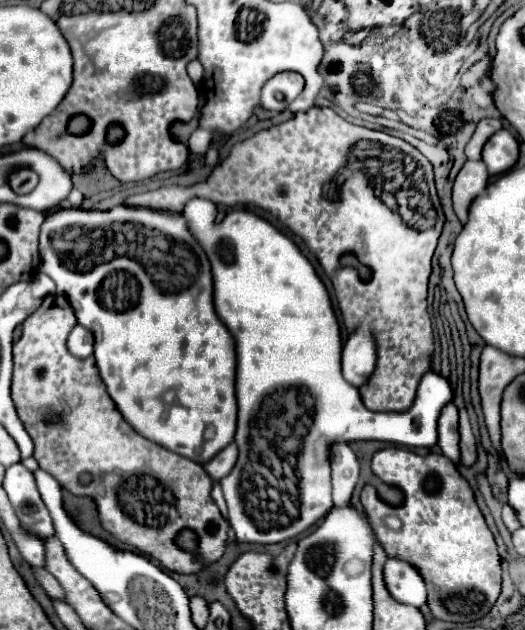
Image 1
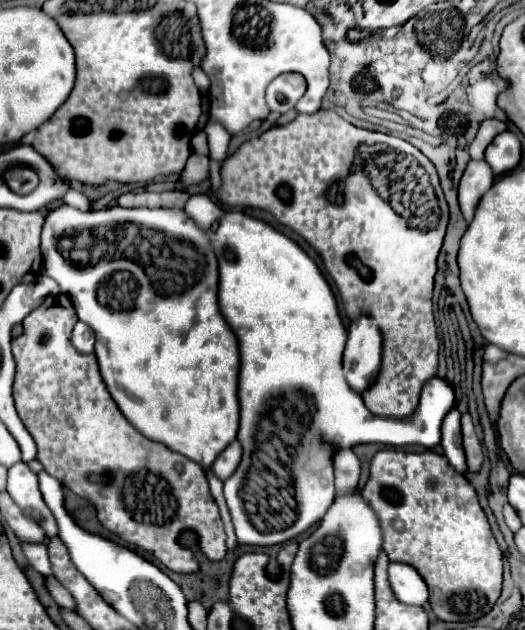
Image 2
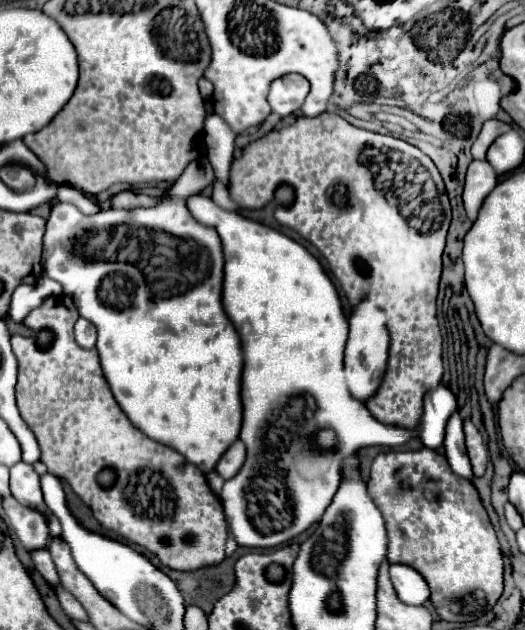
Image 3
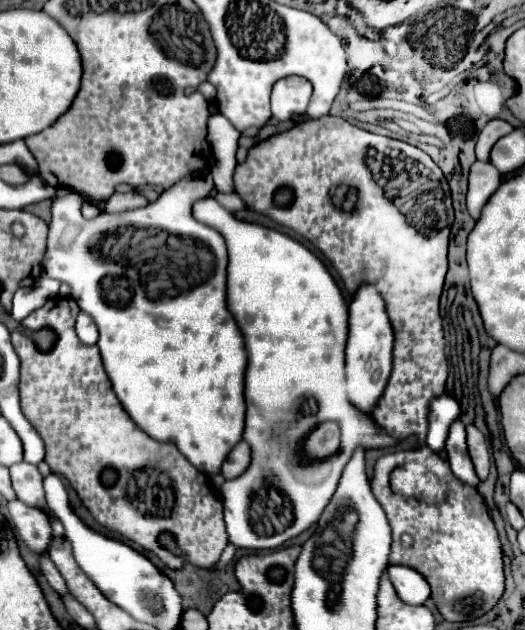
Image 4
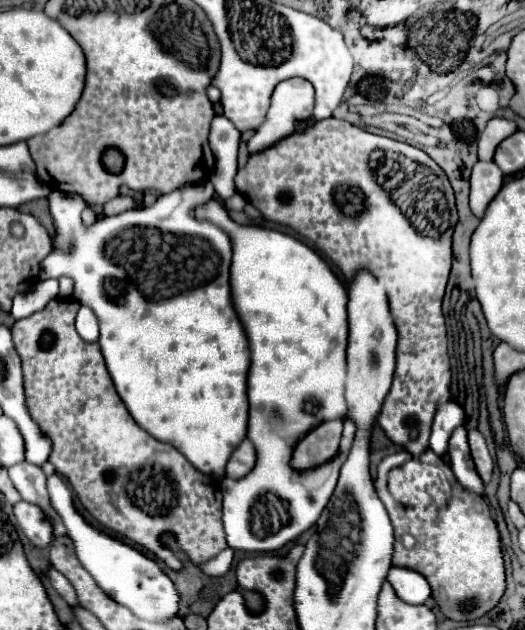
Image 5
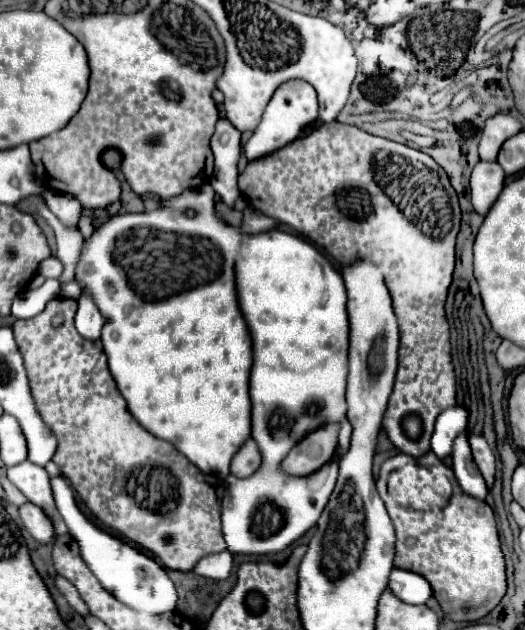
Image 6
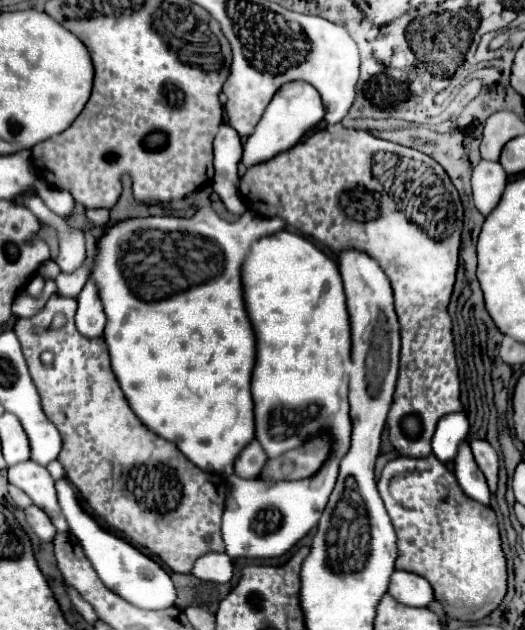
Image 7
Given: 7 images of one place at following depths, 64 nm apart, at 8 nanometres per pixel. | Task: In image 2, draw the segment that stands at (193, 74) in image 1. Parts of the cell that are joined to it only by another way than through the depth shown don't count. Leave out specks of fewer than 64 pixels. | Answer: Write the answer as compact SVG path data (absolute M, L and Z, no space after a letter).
M196 67L192 73L194 82L201 94L207 94L210 87L210 80L201 67Z

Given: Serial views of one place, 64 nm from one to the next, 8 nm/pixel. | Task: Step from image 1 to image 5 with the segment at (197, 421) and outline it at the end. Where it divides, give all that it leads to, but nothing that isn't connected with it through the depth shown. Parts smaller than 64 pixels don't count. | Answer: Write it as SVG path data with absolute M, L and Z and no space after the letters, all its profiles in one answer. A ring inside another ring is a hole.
M210 180L200 184L186 184L174 192L162 194L148 208L104 216L86 226L80 218L84 200L78 194L64 194L54 190L48 200L56 234L52 240L52 252L42 260L40 266L46 278L68 276L74 282L74 298L82 306L92 308L96 314L100 322L98 344L104 354L106 368L114 380L118 396L134 416L136 424L156 440L172 442L172 446L176 446L202 474L224 476L228 456L246 438L246 372L250 366L250 350L230 300L230 238L218 226L192 216L192 210L198 204L208 202L212 196L214 186ZM118 242L158 246L158 258L166 258L166 288L158 288L156 280L156 294L144 294L136 284L136 274L132 276L130 270L124 268L124 262L112 262L112 256L132 258L130 250L120 248Z

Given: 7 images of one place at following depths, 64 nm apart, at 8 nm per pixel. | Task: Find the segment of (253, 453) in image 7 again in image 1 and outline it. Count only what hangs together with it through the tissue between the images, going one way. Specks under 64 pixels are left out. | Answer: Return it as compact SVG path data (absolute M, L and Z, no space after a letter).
M232 442L222 452L218 452L212 460L208 460L204 464L204 470L212 476L212 480L220 480L232 470L232 464L236 464L236 456L238 456L238 448Z

